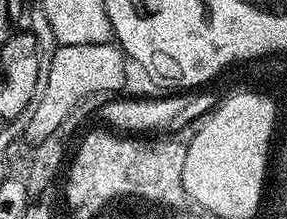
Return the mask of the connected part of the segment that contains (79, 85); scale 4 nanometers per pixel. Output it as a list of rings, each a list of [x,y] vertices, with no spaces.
[[[117,44],[102,45],[58,45],[46,67],[41,95],[35,100],[26,127],[22,129],[25,140],[36,146],[47,137],[57,134],[62,123],[76,105],[90,95],[102,91],[118,93],[126,83],[128,59]]]

